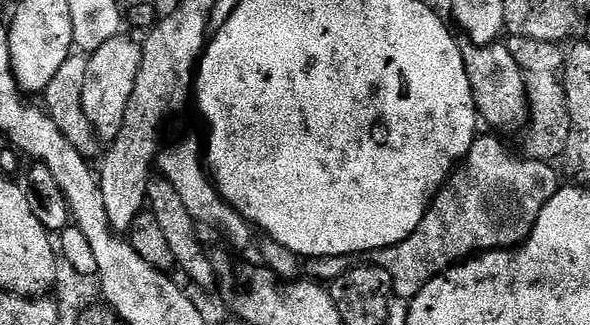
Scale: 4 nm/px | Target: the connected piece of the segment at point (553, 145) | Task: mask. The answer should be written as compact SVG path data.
M512 35L507 42L509 51L525 73L526 90L529 96L530 121L525 136L524 155L533 161L553 162L564 157L567 138L570 135L568 110L565 106L563 71L566 49L551 41L539 41L533 37Z

